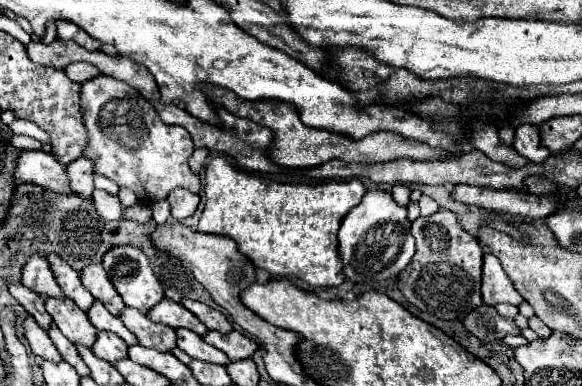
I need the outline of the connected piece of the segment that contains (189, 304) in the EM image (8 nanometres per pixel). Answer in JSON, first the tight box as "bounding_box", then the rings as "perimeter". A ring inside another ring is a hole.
{"bounding_box":[179,299,233,333],"perimeter":[[[181,299],[179,301],[185,309],[189,309],[203,325],[207,325],[209,329],[215,329],[215,331],[219,331],[219,333],[229,333],[233,327],[231,327],[231,323],[227,321],[227,317],[221,313],[221,311],[217,311],[217,309],[213,309],[213,307],[209,307],[209,305],[205,305],[205,303],[201,303],[201,301],[193,301],[193,299]]]}

